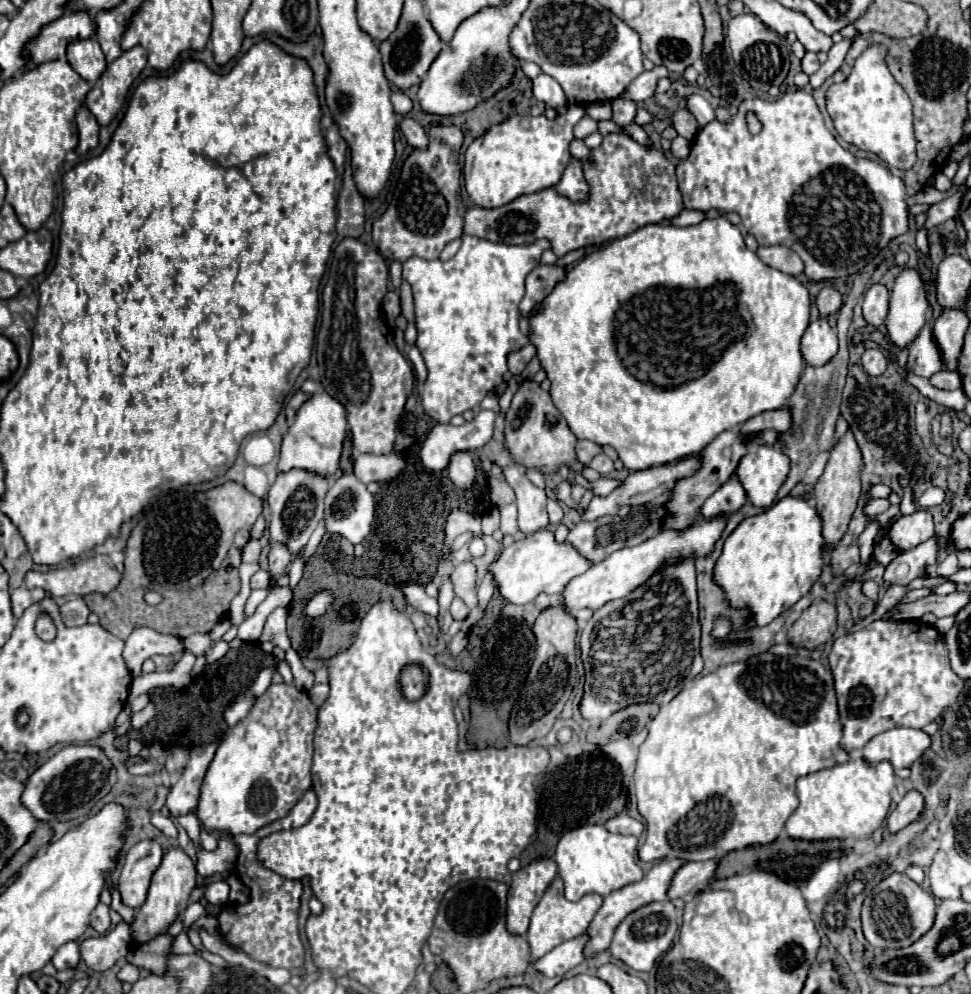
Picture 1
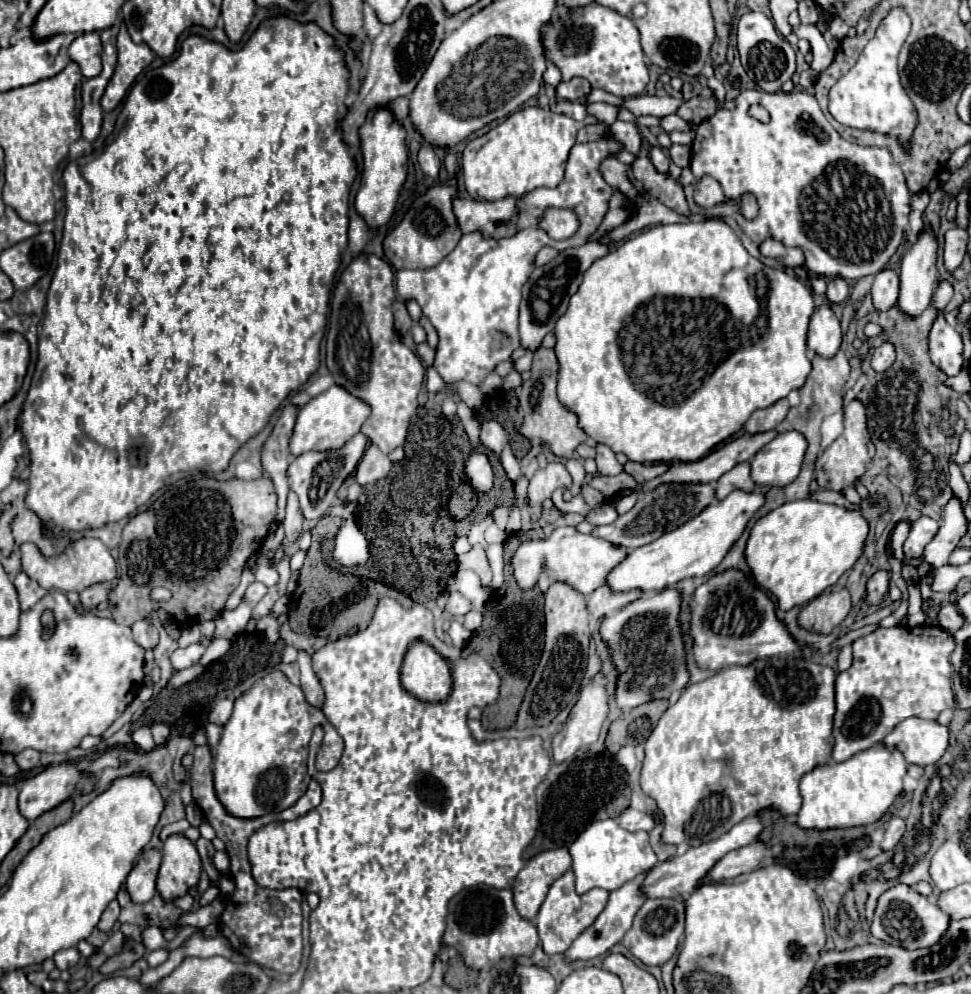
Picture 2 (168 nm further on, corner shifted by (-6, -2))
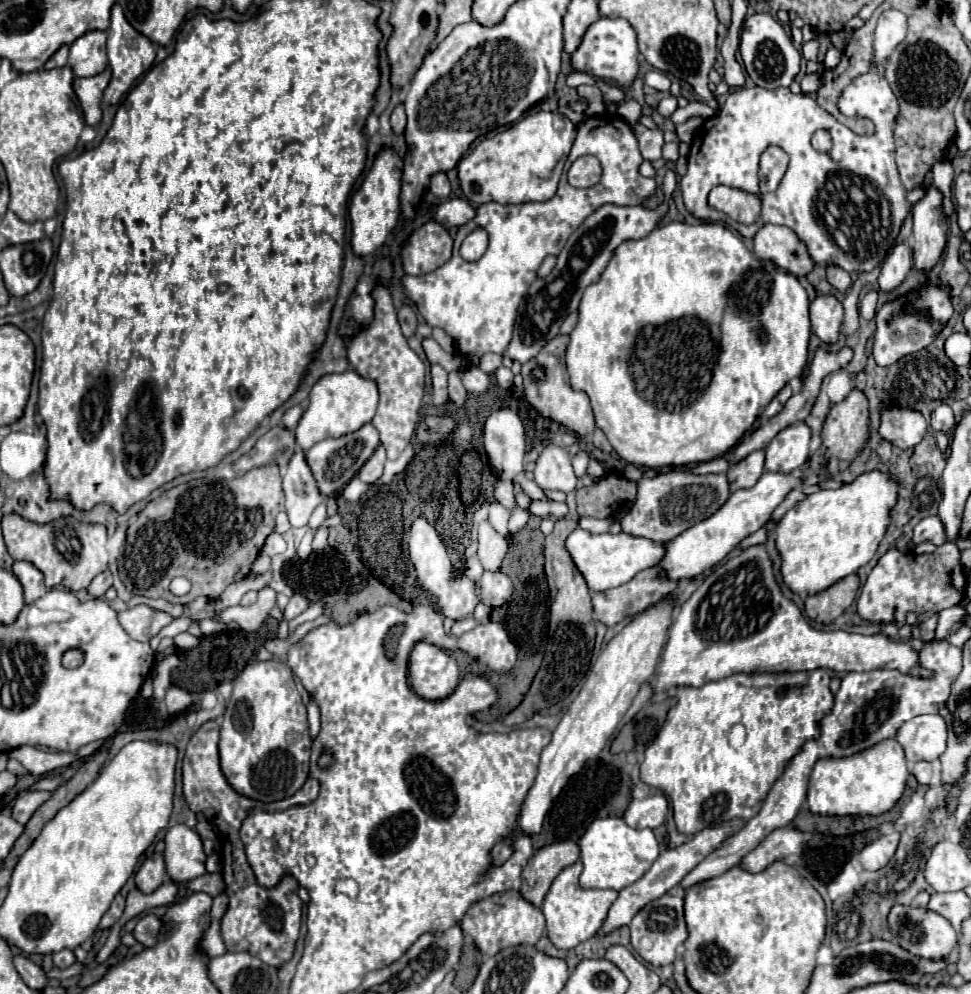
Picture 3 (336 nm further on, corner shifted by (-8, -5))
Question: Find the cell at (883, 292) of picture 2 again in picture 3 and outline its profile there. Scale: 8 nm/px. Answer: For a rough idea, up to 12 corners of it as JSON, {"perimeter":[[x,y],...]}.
{"perimeter":[[896,245],[882,263],[880,291],[892,293],[912,269],[912,251]]}

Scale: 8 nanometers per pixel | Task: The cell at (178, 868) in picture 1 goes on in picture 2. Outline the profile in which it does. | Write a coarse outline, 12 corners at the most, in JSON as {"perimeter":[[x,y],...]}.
{"perimeter":[[182,834],[164,842],[158,892],[184,896],[202,872],[196,846]]}

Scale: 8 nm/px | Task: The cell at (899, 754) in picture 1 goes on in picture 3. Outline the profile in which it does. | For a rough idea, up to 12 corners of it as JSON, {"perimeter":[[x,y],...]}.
{"perimeter":[[918,715],[896,735],[908,761],[946,749],[940,715]]}

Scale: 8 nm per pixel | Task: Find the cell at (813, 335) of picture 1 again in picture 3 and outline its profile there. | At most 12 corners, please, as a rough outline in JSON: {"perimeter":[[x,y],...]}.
{"perimeter":[[818,295],[810,305],[812,333],[826,345],[838,341],[842,303]]}

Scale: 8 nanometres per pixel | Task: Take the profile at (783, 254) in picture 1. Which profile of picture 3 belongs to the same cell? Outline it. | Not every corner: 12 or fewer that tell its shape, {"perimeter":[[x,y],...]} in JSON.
{"perimeter":[[764,225],[754,253],[800,277],[814,267],[788,227]]}

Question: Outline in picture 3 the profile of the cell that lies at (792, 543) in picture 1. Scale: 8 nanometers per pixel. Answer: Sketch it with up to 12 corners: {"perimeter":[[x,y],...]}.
{"perimeter":[[896,481],[812,493],[774,529],[780,573],[820,593],[866,565]]}

